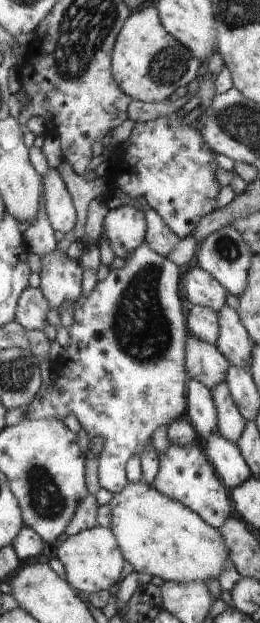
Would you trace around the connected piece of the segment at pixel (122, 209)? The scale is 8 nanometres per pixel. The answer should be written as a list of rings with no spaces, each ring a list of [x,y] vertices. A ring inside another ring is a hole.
[[[121,205],[109,209],[102,228],[116,258],[126,260],[138,246],[145,242],[147,222],[142,210],[134,206]]]

